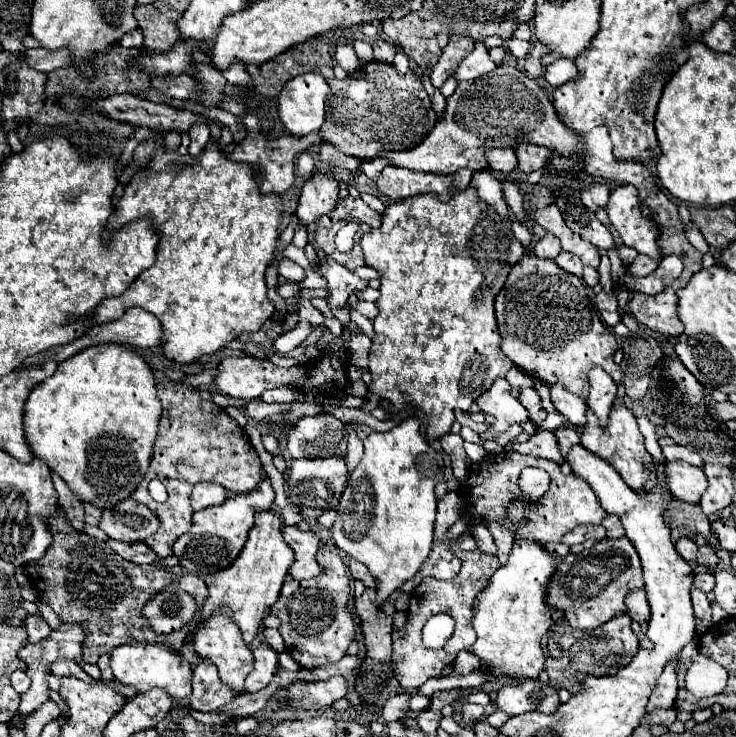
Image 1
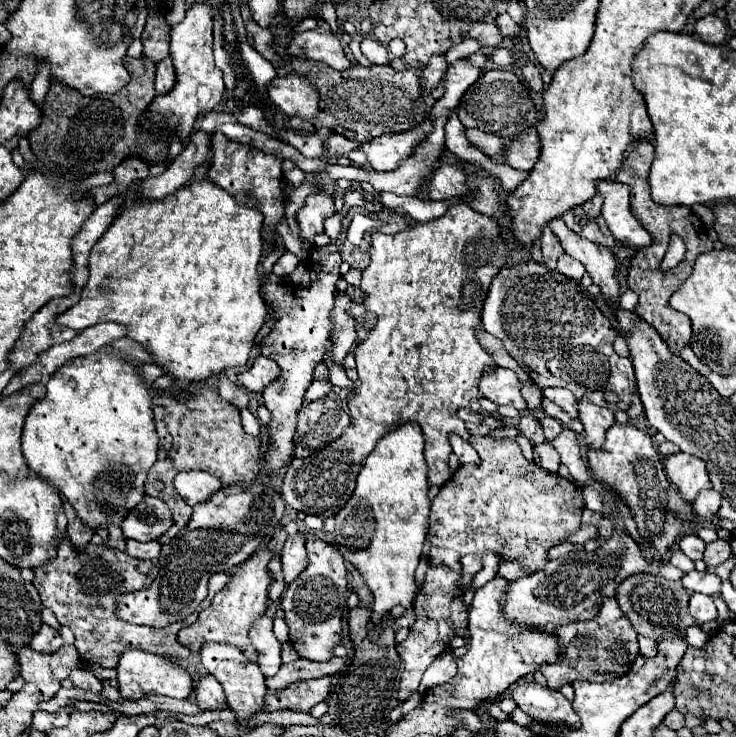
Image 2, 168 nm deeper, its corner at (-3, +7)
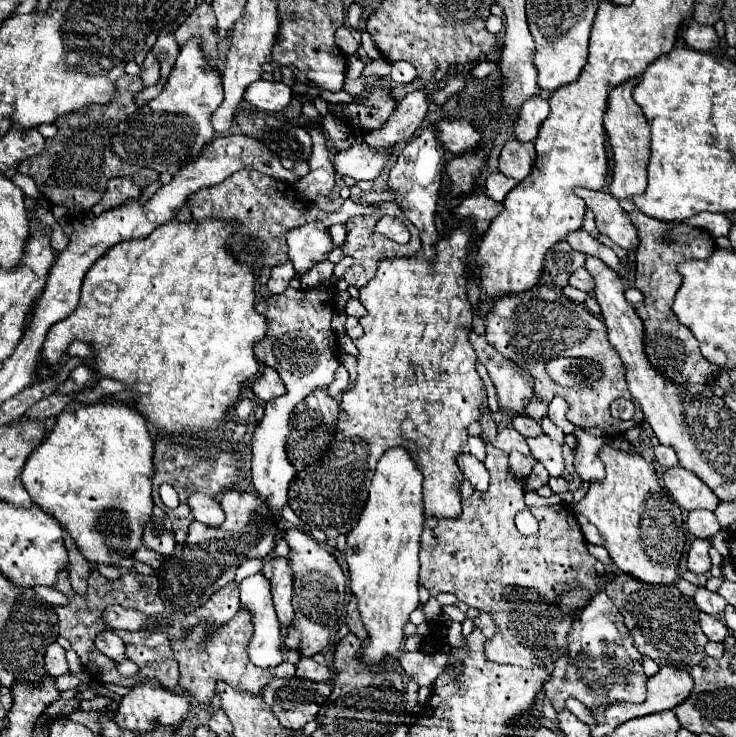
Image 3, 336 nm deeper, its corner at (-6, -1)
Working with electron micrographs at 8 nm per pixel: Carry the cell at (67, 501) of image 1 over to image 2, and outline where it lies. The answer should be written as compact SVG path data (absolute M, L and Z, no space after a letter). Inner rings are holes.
M64 501L64 513L68 517L68 539L72 541L76 551L84 551L84 547L90 543L94 533L80 521L76 511L66 501Z

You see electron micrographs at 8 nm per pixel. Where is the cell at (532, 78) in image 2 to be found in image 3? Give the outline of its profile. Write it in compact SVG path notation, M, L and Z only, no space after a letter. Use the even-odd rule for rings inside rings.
M539 95L529 97L523 103L521 115L515 123L515 137L519 141L533 141L537 137L537 129L541 125L541 121L549 115L549 103L545 99L541 99Z

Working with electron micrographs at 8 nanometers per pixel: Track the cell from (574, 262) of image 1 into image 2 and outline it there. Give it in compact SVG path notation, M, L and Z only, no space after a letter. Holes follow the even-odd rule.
M562 255L560 259L558 259L558 267L556 267L564 277L568 277L568 279L572 279L572 281L580 281L582 279L582 275L584 275L584 265L580 263L580 261L576 261L576 259L572 259L570 255Z

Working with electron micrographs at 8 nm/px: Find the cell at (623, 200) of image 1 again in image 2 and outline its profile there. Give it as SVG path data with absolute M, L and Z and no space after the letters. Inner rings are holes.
M596 181L596 189L604 197L602 217L614 239L632 247L650 245L650 233L630 213L630 187L616 181Z

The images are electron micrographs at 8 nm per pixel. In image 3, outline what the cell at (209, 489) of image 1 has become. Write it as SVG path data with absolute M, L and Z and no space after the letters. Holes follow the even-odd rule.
M191 493L189 499L187 499L189 507L191 507L191 513L195 517L195 521L201 521L209 527L219 527L225 519L223 515L223 509L219 505L219 501L211 495L205 495L205 493Z

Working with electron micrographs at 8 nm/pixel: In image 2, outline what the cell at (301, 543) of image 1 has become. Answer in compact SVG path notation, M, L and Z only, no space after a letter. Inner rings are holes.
M302 533L290 535L286 539L280 561L282 561L282 573L284 573L286 583L292 583L306 569L308 559L306 559L306 547L304 547L304 535Z

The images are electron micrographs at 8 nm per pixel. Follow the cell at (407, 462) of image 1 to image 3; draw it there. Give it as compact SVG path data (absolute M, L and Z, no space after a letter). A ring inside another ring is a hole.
M395 447L383 453L383 457L377 463L375 475L371 479L369 497L363 507L363 513L357 521L357 525L347 535L345 545L345 561L349 567L351 577L351 589L359 599L359 611L363 625L369 633L369 647L363 651L363 661L367 663L379 663L385 655L395 653L401 647L403 641L403 625L409 621L411 611L419 605L419 545L421 545L421 533L423 533L423 473L419 471L415 459L405 447Z

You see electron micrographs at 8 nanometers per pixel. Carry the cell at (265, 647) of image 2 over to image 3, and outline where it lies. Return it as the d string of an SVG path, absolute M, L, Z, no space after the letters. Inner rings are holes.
M263 573L251 575L251 577L247 577L247 579L243 579L239 583L241 607L247 607L253 613L253 625L255 625L253 637L251 637L251 641L247 645L247 653L249 653L249 659L257 667L261 667L261 669L275 669L283 661L283 651L281 651L281 625L279 625L277 615L275 615L275 607L273 607L273 601L271 601L269 587L271 585L263 577Z

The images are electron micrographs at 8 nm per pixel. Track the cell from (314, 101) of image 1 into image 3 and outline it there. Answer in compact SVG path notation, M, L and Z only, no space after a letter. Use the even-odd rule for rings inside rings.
M259 79L251 83L245 91L245 101L251 103L253 107L261 111L271 111L271 113L281 113L293 97L293 91L281 83L281 81L267 81Z

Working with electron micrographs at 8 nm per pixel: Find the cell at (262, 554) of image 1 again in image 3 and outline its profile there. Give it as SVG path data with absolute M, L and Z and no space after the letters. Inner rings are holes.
M239 609L237 615L223 625L209 625L207 623L199 623L197 627L193 627L183 639L173 643L173 651L175 651L175 659L179 663L179 671L181 671L181 687L189 693L193 693L193 697L199 703L209 703L215 695L215 683L219 679L227 681L229 685L237 687L237 689L247 689L253 691L257 695L267 683L271 683L271 679L275 679L273 671L263 671L259 667L255 667L249 657L247 657L247 643L251 639L253 633L253 621L251 621L251 611L249 609Z

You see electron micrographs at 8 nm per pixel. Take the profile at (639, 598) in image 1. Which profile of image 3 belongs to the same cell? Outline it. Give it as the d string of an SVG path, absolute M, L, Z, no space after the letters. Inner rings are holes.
M615 573L605 587L605 593L623 615L641 655L651 657L661 667L673 665L681 669L691 669L705 657L703 647L707 635L699 625L699 609L695 601L683 595L675 585L649 585L627 573Z

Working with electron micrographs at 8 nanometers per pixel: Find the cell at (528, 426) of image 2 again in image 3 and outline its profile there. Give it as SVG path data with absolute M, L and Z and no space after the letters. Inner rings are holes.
M509 453L509 465L511 465L511 471L517 475L517 477L527 477L535 465L535 459L533 455L521 455L521 453Z

